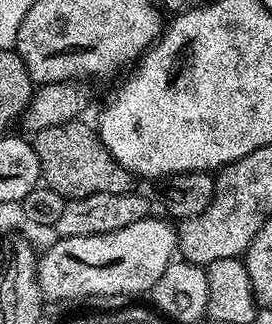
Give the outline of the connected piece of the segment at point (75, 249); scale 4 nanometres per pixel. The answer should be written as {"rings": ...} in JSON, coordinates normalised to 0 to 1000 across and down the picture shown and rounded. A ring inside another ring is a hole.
{"rings":[[[540,667],[393,722],[213,735],[140,799],[140,889],[173,923],[331,920],[342,907],[533,910],[603,852],[603,827],[643,806],[654,769],[654,713],[607,670]]]}

